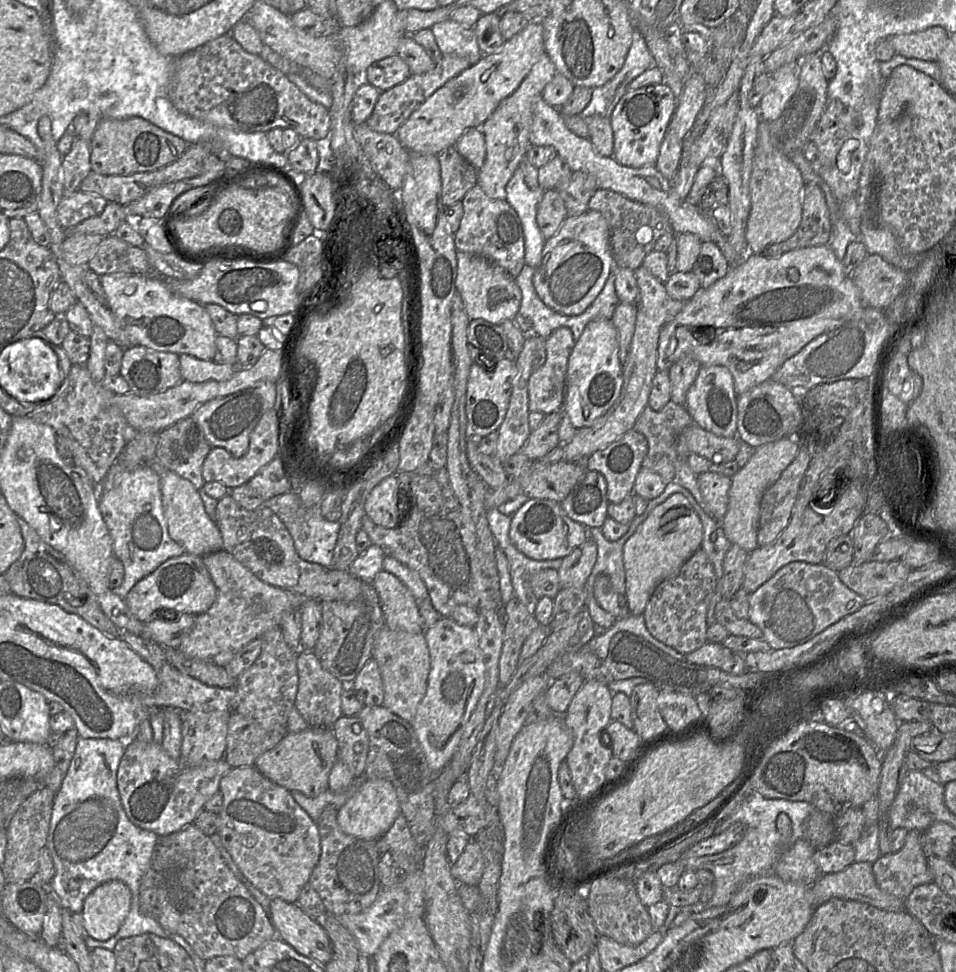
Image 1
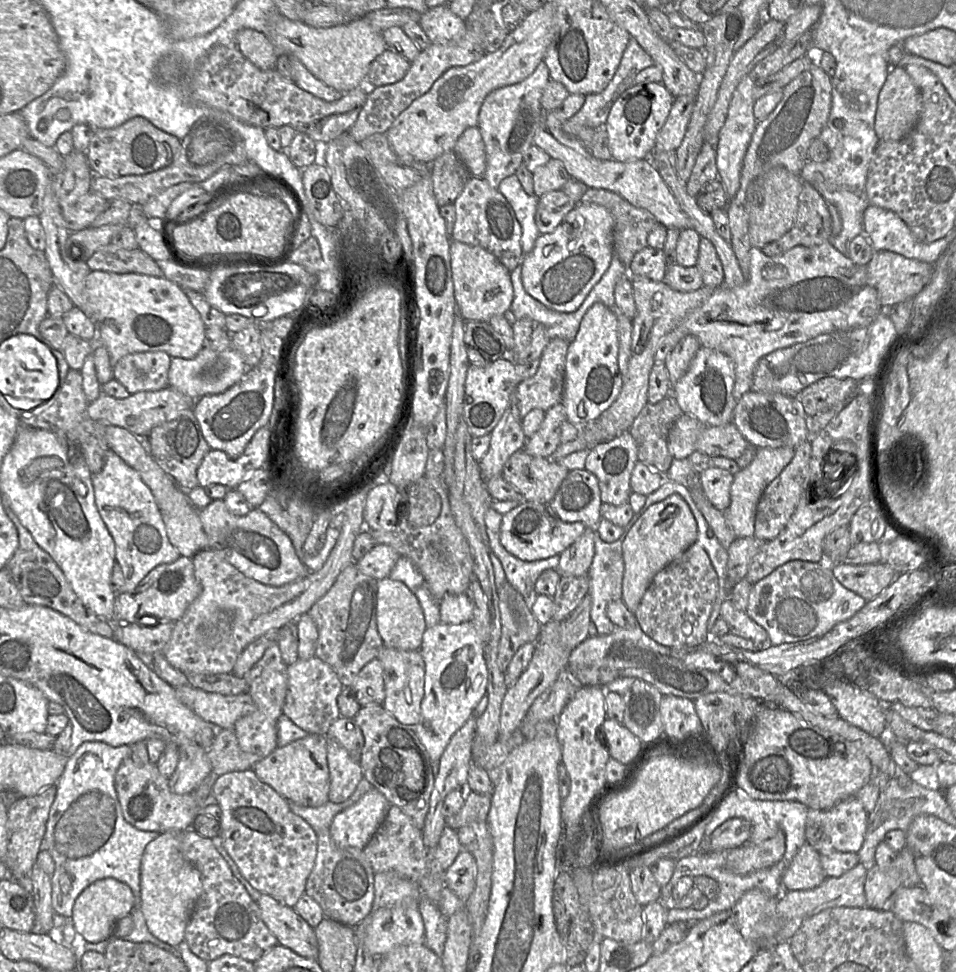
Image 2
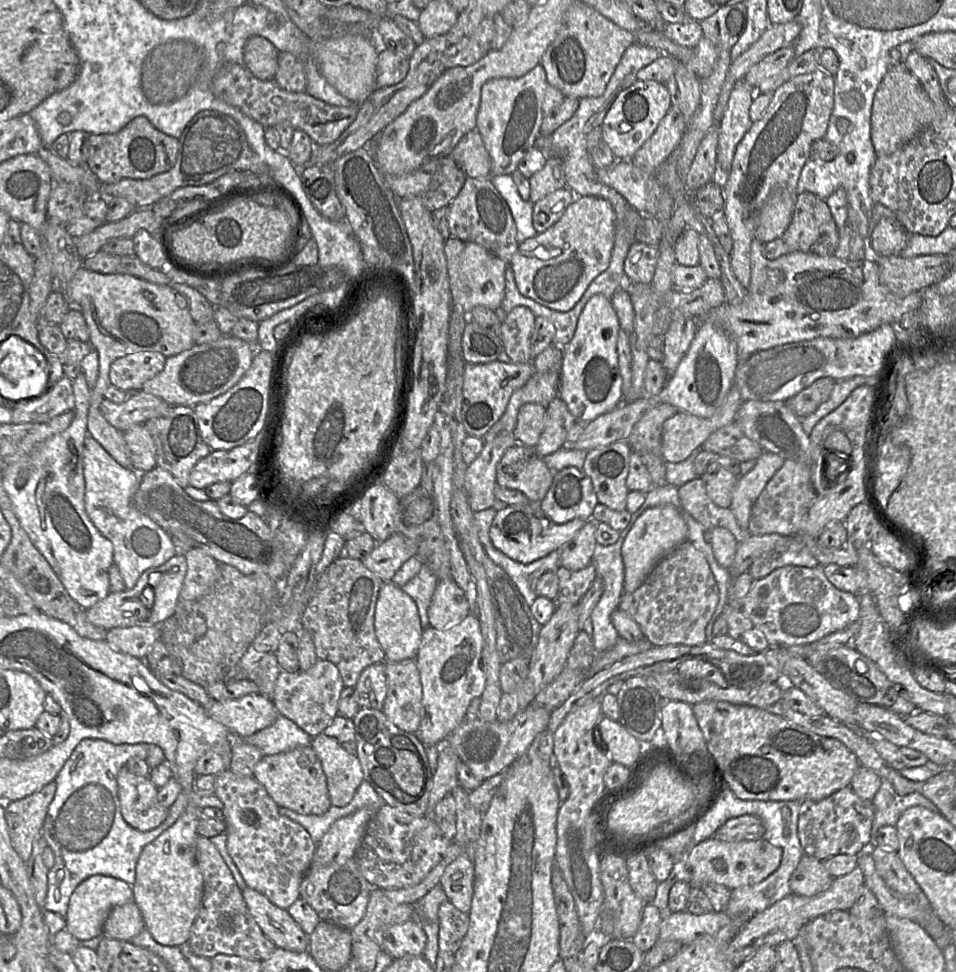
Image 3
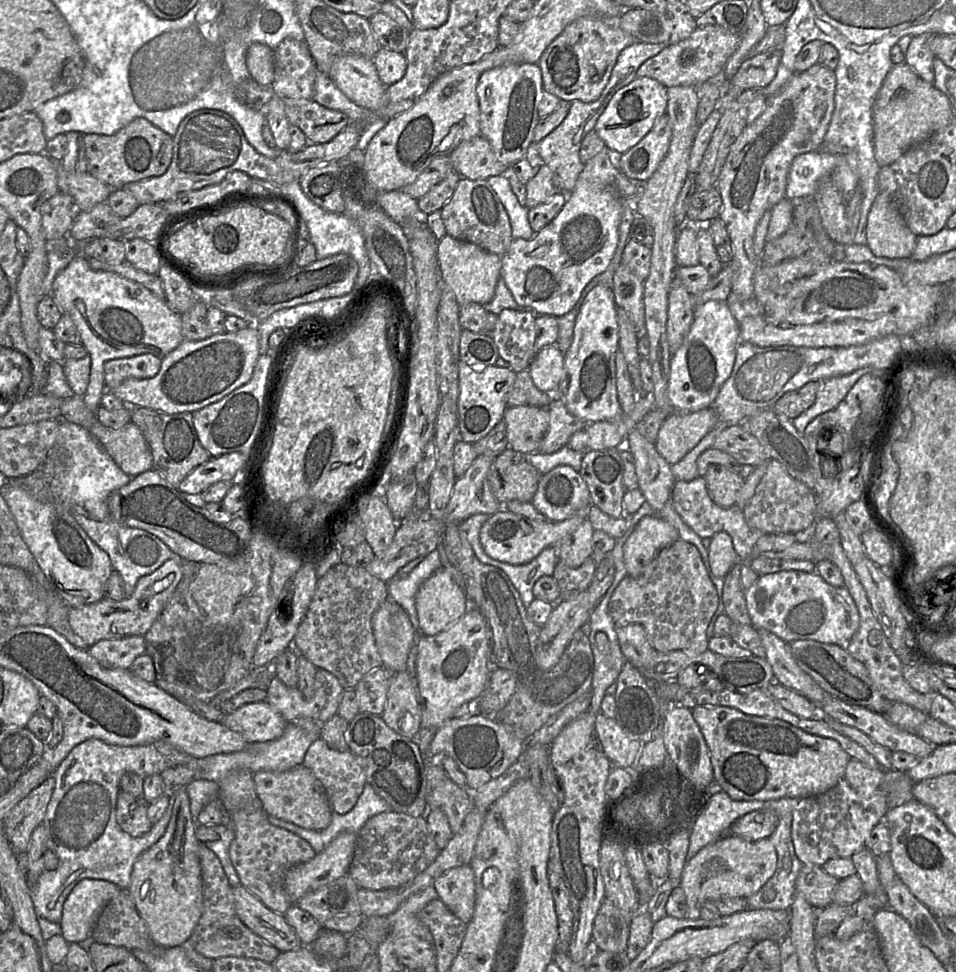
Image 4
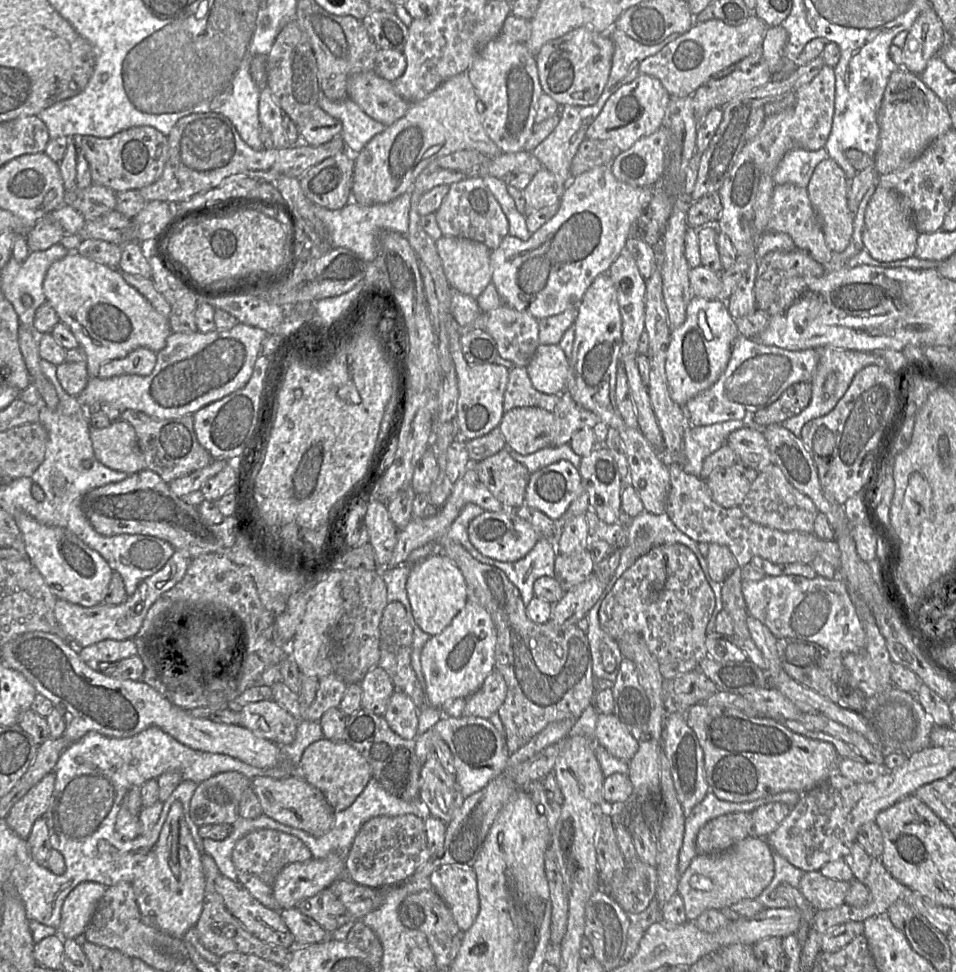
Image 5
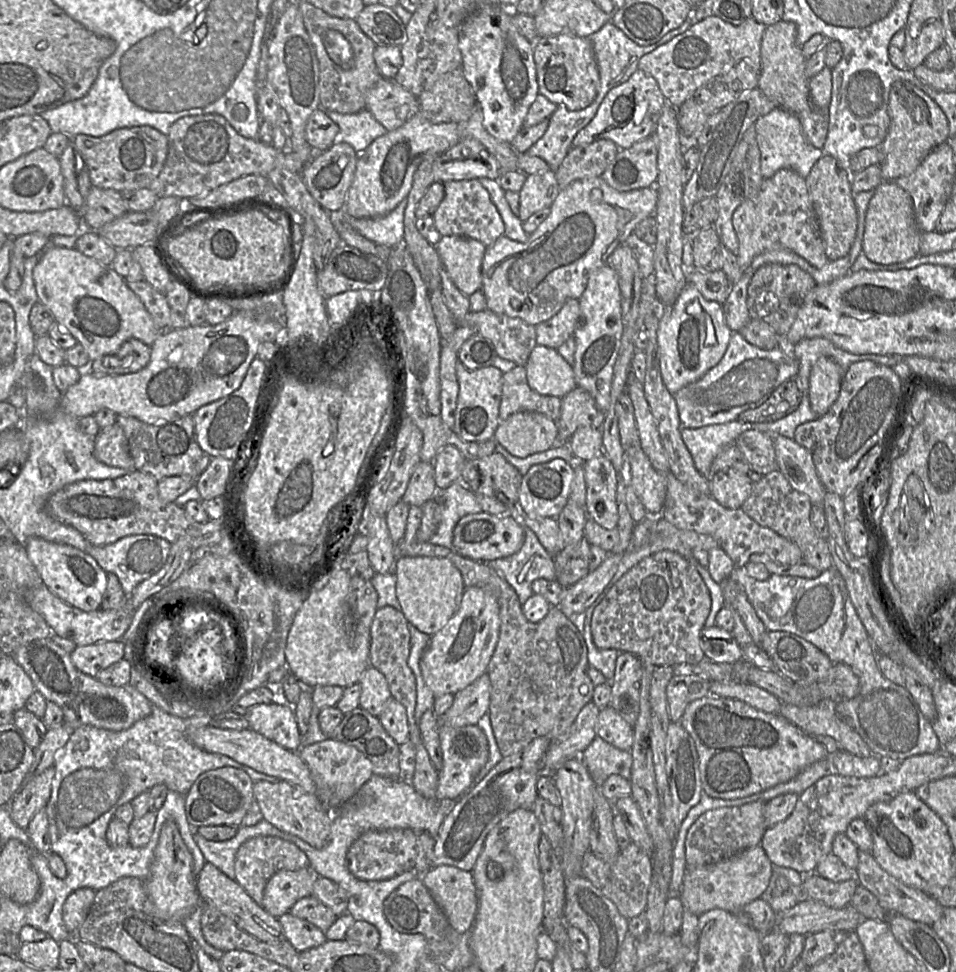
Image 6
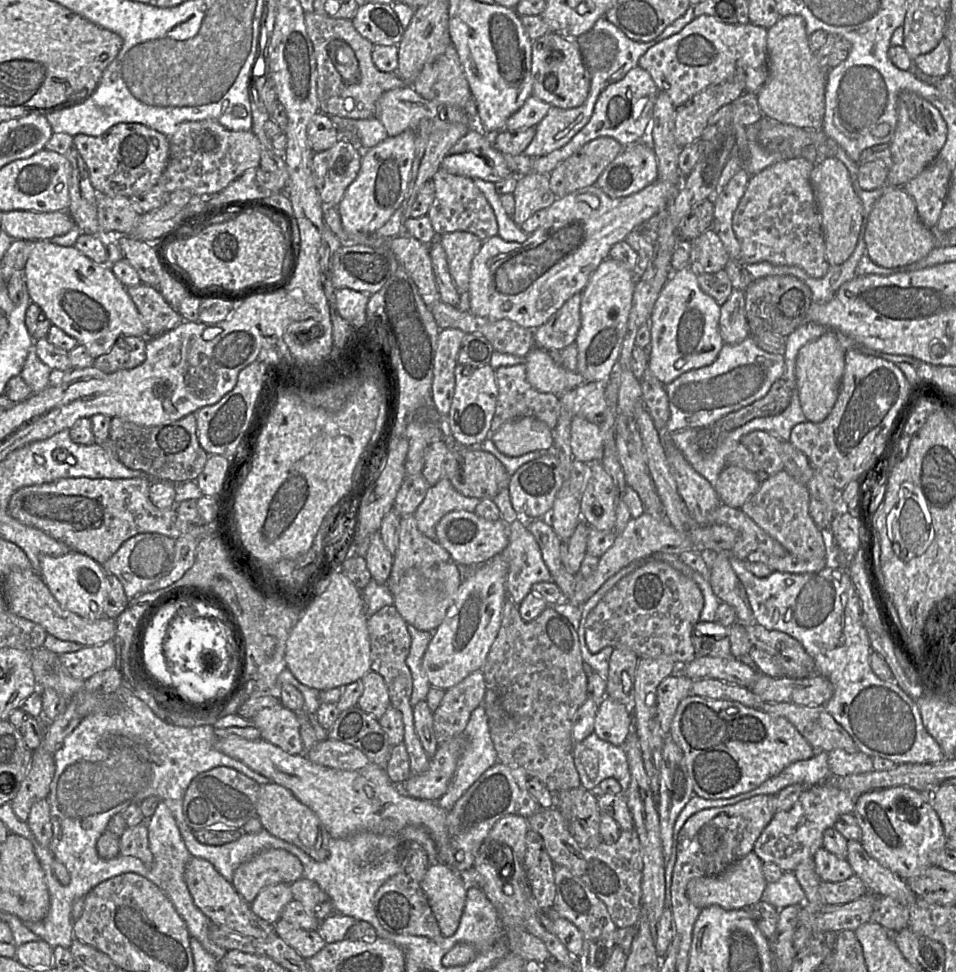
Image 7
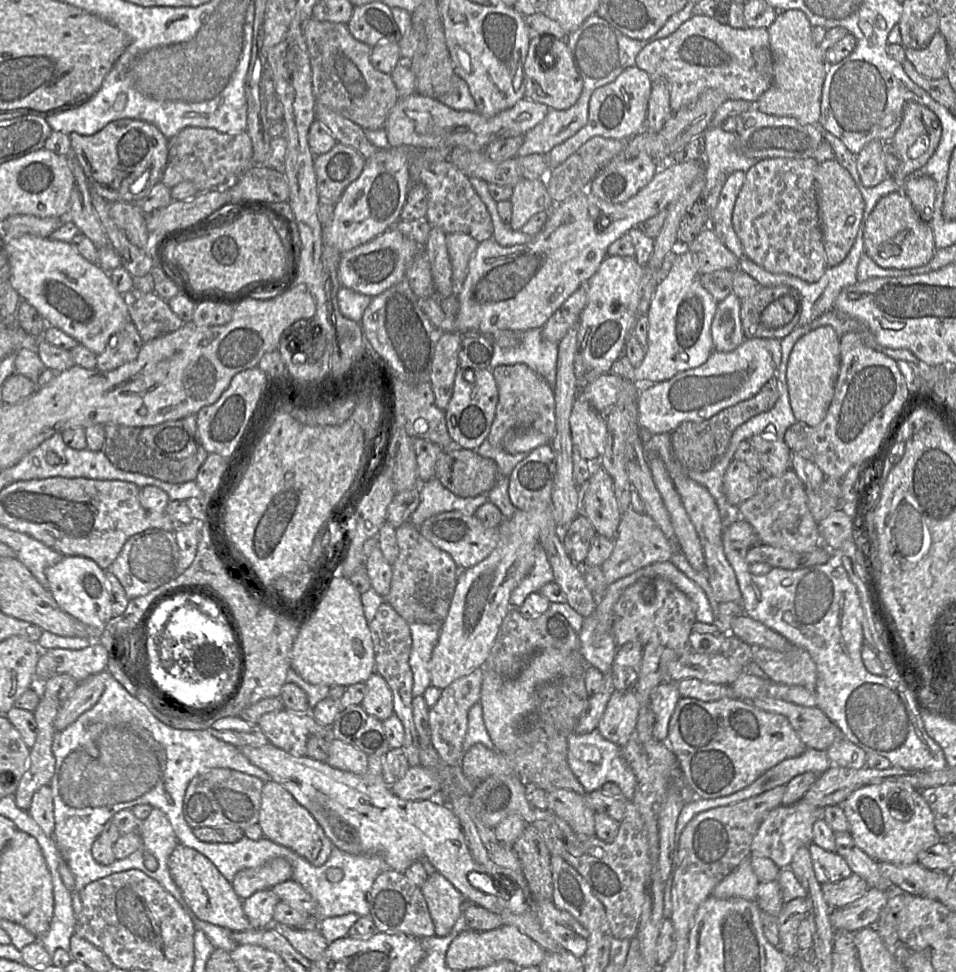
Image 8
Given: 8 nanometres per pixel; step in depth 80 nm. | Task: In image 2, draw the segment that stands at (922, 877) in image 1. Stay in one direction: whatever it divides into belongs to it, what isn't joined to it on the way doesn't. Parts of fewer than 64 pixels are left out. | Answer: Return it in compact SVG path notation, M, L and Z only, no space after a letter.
M905 845L887 870L876 865L869 868L865 878L866 907L875 910L890 910L890 899L899 888L921 885L914 857Z

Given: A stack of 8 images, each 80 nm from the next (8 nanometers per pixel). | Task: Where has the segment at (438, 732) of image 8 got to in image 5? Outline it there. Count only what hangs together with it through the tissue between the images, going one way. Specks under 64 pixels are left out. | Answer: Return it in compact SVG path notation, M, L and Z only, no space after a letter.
M493 670L484 680L482 686L465 699L463 717L489 717L497 713L505 701L507 685L502 674Z

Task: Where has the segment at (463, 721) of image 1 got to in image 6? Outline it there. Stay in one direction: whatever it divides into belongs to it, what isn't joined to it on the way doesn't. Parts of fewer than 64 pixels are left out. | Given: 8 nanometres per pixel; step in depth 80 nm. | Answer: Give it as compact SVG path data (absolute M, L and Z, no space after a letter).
M466 587L457 612L430 639L420 659L424 681L434 696L456 694L487 671L500 631L495 597L479 587Z

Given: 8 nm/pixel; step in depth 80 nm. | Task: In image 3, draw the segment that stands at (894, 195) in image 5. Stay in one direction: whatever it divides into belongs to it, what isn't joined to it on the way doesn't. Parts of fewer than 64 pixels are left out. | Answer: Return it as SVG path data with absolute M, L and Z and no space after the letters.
M882 218L869 236L871 250L879 256L899 256L905 248L908 232L897 220Z

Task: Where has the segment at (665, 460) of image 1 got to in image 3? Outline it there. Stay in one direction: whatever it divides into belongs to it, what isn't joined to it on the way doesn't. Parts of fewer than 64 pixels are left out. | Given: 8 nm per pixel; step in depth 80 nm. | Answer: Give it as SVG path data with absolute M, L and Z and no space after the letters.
M661 403L645 412L633 426L627 440L633 452L662 457L663 423L678 411L669 403Z

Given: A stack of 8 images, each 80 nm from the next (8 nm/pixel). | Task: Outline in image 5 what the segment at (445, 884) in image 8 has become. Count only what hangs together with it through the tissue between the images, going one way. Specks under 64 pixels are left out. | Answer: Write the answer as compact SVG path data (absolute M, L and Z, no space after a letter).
M445 865L434 871L429 880L433 890L448 906L458 927L467 931L479 911L476 876L472 867Z

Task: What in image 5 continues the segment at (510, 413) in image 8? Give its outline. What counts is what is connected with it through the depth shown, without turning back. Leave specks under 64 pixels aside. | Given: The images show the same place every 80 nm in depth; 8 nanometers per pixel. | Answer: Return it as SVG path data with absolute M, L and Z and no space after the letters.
M526 367L510 369L503 399L504 413L520 407L539 407L553 413L558 401L559 395L545 394L534 388Z

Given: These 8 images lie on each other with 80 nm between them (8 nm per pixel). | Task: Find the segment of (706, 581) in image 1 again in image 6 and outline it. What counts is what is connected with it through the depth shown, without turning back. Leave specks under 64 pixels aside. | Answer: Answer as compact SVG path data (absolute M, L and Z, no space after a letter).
M662 550L641 560L609 589L593 611L592 637L600 650L629 652L645 664L692 667L705 657L700 636L710 610L710 592L699 572L679 553Z

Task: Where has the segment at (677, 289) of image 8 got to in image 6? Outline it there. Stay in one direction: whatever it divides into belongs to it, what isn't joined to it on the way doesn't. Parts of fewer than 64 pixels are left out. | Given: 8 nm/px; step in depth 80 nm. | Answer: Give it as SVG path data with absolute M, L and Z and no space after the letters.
M689 282L671 307L663 308L659 302L657 343L660 371L663 383L672 395L703 377L723 358L733 332L725 322L722 307L723 304L705 299Z

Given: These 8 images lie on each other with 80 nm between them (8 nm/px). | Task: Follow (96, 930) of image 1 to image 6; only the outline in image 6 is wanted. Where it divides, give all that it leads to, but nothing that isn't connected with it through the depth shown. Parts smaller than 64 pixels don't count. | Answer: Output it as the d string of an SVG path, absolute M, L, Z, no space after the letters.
M83 887L68 896L63 905L62 917L69 933L75 935L83 924L94 902L95 895L96 890Z

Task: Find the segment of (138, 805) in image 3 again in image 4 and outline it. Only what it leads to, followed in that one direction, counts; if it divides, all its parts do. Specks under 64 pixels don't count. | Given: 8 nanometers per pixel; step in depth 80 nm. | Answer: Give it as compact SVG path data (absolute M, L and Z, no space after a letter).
M120 789L117 799L116 820L133 837L147 833L154 825L147 816L149 803Z

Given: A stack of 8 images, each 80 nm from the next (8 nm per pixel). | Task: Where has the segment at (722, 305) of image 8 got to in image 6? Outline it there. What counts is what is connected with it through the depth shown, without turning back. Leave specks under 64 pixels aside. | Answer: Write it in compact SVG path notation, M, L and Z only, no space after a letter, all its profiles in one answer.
M749 270L737 283L732 285L730 294L723 303L725 322L732 332L739 332L750 320L747 291L751 276L752 272Z

